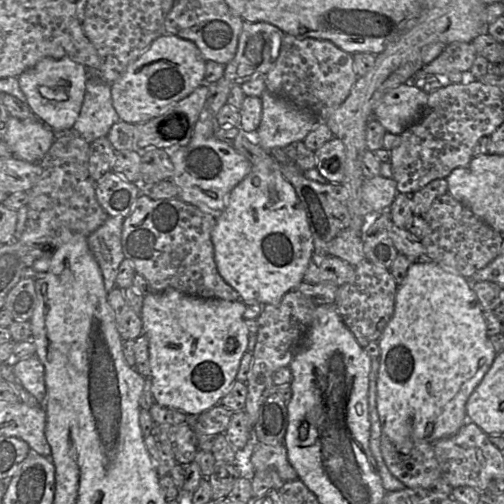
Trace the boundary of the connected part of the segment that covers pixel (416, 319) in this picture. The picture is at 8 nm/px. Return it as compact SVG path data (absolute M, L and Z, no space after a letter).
M417 260L410 264L405 279L398 286L396 292L394 313L384 328L380 338L377 340L380 348L377 377L377 411L381 423L381 430L384 435L393 441L419 439L433 443L438 439L453 436L466 423L466 402L472 391L489 370L497 355L487 335L483 312L484 310L478 301L477 295L471 289L471 280L452 273L430 260Z

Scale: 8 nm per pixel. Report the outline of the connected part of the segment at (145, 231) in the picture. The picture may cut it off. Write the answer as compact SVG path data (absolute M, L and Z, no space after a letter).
M140 194L133 210L123 221L122 250L125 258L133 263L135 272L147 280L153 292L163 292L172 288L205 299L238 301L239 293L223 280L215 264L211 238L215 225L216 218L211 214L179 198L153 200L145 194Z

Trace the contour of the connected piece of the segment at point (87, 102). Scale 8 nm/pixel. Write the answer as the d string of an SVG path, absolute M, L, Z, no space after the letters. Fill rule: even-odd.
M93 72L86 82L84 100L73 131L90 144L106 136L118 121L120 118L112 104L110 85L98 72Z

